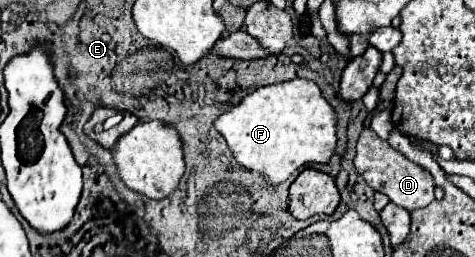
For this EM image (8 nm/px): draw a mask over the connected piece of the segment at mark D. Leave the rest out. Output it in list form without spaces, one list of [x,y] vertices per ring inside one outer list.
[[[364,129],[360,133],[360,139],[356,143],[356,157],[354,157],[354,167],[358,171],[358,175],[374,189],[380,191],[384,195],[388,195],[388,199],[406,209],[406,211],[414,211],[418,207],[426,207],[432,199],[434,199],[434,179],[432,175],[412,163],[410,159],[406,159],[402,153],[394,151],[388,141],[382,141],[372,129]]]

